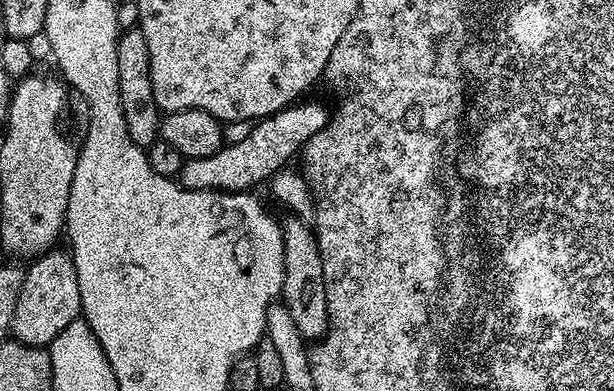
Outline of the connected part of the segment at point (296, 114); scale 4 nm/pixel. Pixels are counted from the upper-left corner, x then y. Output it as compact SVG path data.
M296 101L290 107L258 120L249 137L239 143L227 143L210 157L186 160L178 176L183 186L194 191L251 191L262 179L277 174L327 124L329 107L327 111L323 103L303 102Z

